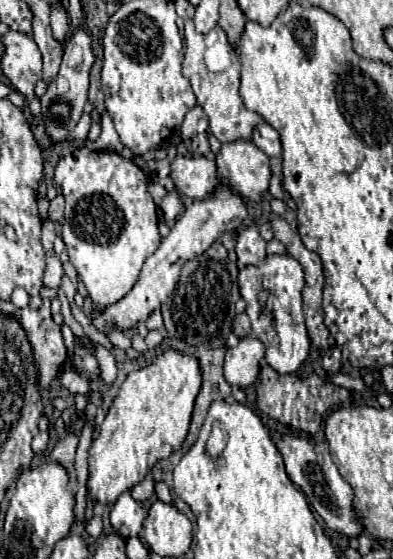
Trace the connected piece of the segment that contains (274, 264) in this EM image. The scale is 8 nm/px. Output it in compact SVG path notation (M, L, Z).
M289 254L269 256L263 266L245 266L239 270L239 292L247 302L251 334L265 344L267 364L279 374L291 374L309 356L309 336L303 320L301 290L305 286L303 268Z

